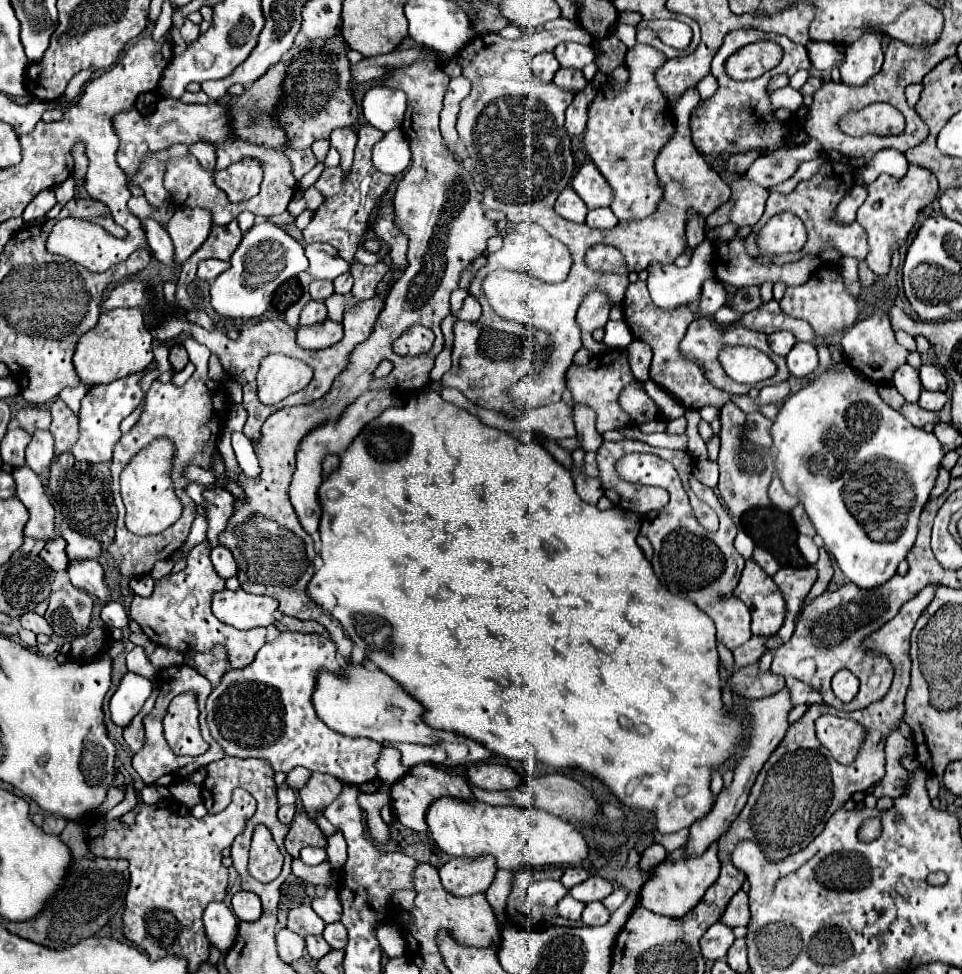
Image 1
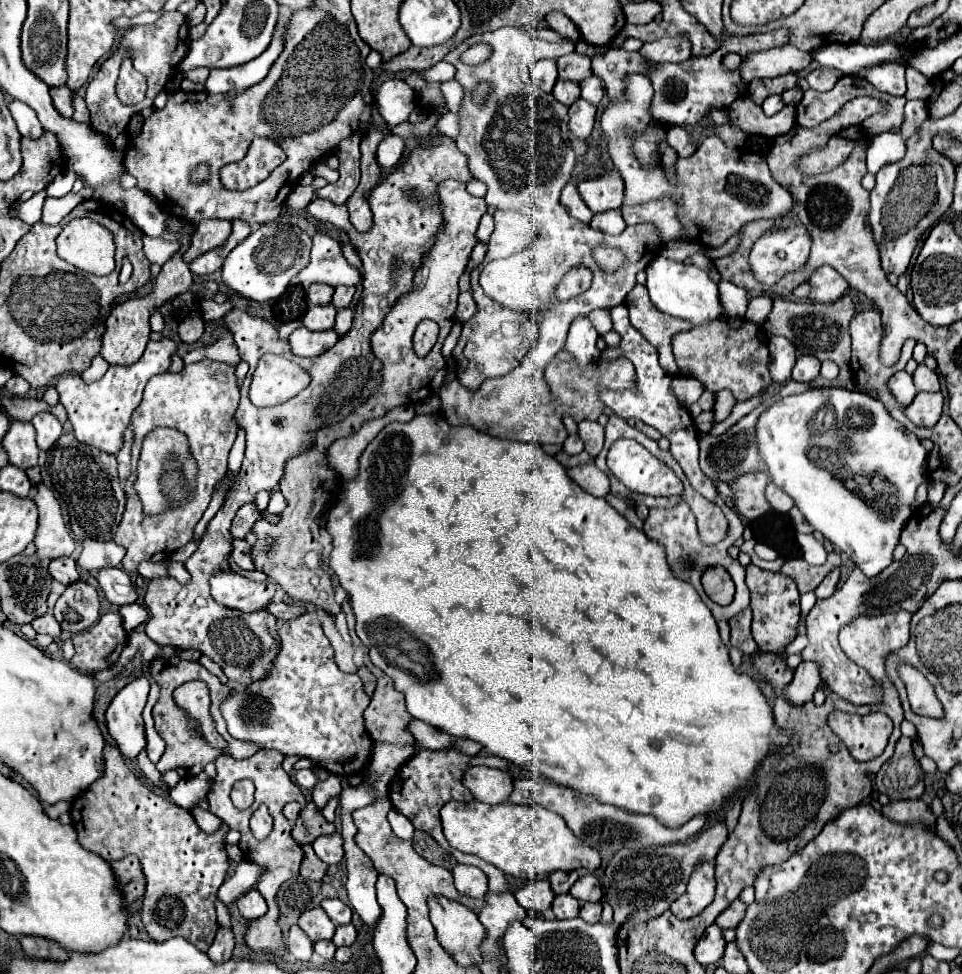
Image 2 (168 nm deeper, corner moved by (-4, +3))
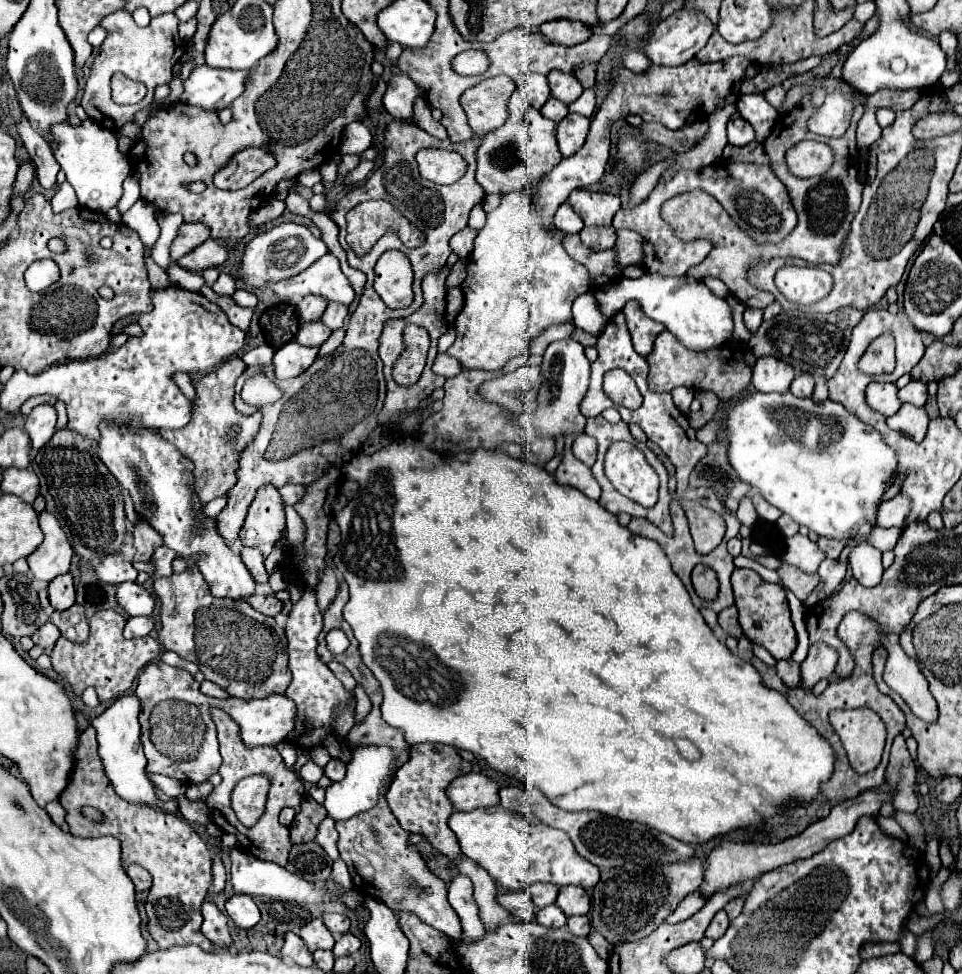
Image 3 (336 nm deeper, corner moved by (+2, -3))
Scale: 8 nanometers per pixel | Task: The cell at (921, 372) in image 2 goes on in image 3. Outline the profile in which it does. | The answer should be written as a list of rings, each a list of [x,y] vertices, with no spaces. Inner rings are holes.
[[[911,380],[905,388],[899,390],[901,402],[909,402],[915,406],[925,406],[927,402],[927,384],[919,380]]]

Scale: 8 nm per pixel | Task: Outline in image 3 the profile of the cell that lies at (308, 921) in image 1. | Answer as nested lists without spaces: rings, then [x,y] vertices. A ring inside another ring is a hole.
[[[315,918],[315,920],[307,922],[307,924],[301,928],[301,934],[299,934],[299,936],[303,938],[305,946],[307,946],[311,952],[315,952],[315,950],[319,950],[319,948],[331,950],[333,944],[335,944],[331,932],[325,928],[325,924],[323,924],[321,918]]]

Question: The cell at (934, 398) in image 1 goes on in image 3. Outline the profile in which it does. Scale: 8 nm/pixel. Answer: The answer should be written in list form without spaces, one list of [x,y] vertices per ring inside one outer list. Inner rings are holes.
[[[903,404],[901,410],[887,418],[889,426],[909,438],[913,438],[915,442],[921,442],[927,434],[927,426],[929,426],[929,414],[925,408],[913,406],[913,404]]]

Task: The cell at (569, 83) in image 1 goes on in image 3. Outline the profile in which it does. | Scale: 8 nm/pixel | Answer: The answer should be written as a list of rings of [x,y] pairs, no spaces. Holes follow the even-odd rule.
[[[549,98],[547,102],[545,102],[545,106],[541,108],[541,114],[545,116],[545,118],[551,118],[553,122],[561,122],[567,114],[569,114],[569,110],[567,110],[567,104],[565,102],[559,102],[557,98]]]

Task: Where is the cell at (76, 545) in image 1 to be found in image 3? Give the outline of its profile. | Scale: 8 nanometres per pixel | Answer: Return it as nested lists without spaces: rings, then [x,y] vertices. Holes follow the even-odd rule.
[[[119,552],[101,558],[99,564],[93,564],[93,572],[101,582],[107,582],[107,584],[121,584],[127,580],[135,582],[137,578],[137,572],[131,566],[131,562],[127,562]]]

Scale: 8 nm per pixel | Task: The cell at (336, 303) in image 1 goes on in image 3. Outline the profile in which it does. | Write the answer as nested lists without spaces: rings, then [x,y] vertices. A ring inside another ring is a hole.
[[[345,328],[333,330],[331,338],[329,338],[325,344],[321,344],[321,348],[319,348],[319,354],[321,354],[321,356],[325,356],[325,354],[333,352],[337,346],[341,346],[341,342],[343,342],[343,336],[345,336]]]

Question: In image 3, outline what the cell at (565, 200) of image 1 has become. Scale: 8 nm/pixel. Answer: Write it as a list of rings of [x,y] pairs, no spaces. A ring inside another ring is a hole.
[[[569,202],[561,204],[559,210],[555,212],[555,218],[553,218],[555,226],[559,230],[563,230],[565,234],[579,234],[583,230],[583,222],[581,218],[575,214],[575,210],[569,206]]]

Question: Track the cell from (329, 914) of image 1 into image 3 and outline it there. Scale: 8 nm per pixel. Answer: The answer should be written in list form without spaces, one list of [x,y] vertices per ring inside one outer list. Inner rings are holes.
[[[325,912],[321,918],[323,918],[325,926],[329,928],[329,932],[331,932],[335,938],[339,938],[341,934],[345,934],[345,932],[349,930],[349,918],[347,918],[345,914],[337,914],[337,912],[329,914],[329,912]]]

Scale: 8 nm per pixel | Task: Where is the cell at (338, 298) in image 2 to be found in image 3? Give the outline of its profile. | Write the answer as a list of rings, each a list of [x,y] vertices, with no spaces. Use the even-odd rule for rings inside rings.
[[[329,302],[329,304],[327,304],[327,310],[325,310],[323,316],[321,316],[321,320],[323,320],[331,330],[337,330],[337,328],[345,326],[347,314],[349,314],[347,306],[343,306],[343,304],[339,304],[339,302]]]

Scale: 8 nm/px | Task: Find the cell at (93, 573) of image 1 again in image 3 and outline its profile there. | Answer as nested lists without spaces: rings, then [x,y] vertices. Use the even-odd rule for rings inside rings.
[[[123,582],[115,586],[115,598],[129,616],[149,616],[155,608],[153,596],[135,582]]]

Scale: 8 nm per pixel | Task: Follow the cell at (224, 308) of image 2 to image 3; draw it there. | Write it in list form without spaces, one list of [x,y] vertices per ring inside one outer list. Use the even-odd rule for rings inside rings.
[[[237,289],[235,292],[232,298],[238,305],[242,307],[255,307],[257,305],[258,299],[252,291]]]

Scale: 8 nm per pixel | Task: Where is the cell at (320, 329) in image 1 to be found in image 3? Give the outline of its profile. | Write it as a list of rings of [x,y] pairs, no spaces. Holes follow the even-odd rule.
[[[297,340],[287,342],[273,356],[275,374],[281,380],[285,380],[285,378],[293,378],[295,374],[305,372],[313,364],[313,360],[317,358],[317,352],[319,352],[319,348],[301,346]]]

